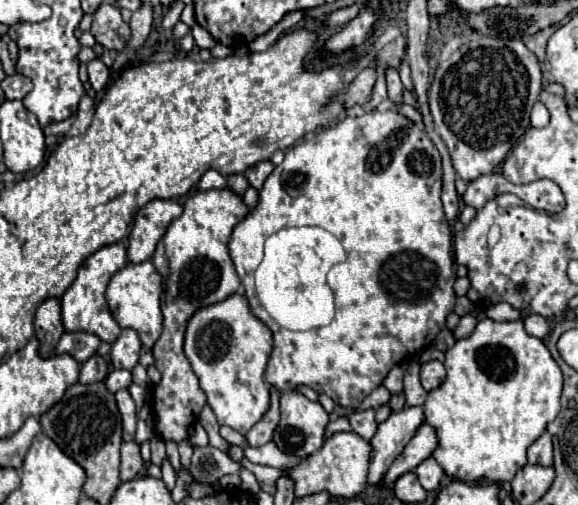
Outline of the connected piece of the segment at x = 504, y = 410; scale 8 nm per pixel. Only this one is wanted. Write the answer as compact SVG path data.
M482 319L474 333L468 337L468 339L460 339L456 341L456 345L452 349L446 351L446 361L444 361L444 367L448 369L448 377L446 381L428 393L428 399L424 403L424 411L426 411L426 423L436 431L436 437L438 437L438 447L434 451L434 459L438 461L438 465L444 469L444 473L448 477L454 477L454 479L460 479L460 481L480 481L480 479L486 479L490 483L500 483L500 481L510 481L516 471L520 467L526 465L526 449L528 445L532 445L532 441L536 441L536 437L540 437L540 433L546 431L546 425L558 415L560 411L560 395L562 395L562 371L560 367L556 365L556 361L552 359L550 351L546 349L544 341L542 339L536 339L536 337L530 337L524 329L524 323L522 319L518 321L492 321L492 319Z

